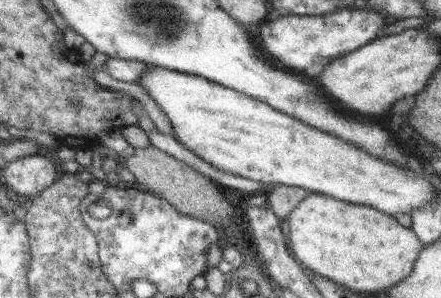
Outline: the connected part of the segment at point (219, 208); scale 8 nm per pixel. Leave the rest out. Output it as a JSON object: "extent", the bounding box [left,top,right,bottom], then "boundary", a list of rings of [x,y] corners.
{"extent":[125,144,236,228],"boundary":[[[149,144],[146,148],[136,148],[134,153],[125,159],[125,164],[140,188],[166,200],[180,215],[207,221],[216,228],[234,226],[231,223],[236,215],[234,205],[224,199],[215,182],[194,171],[184,162]]]}

